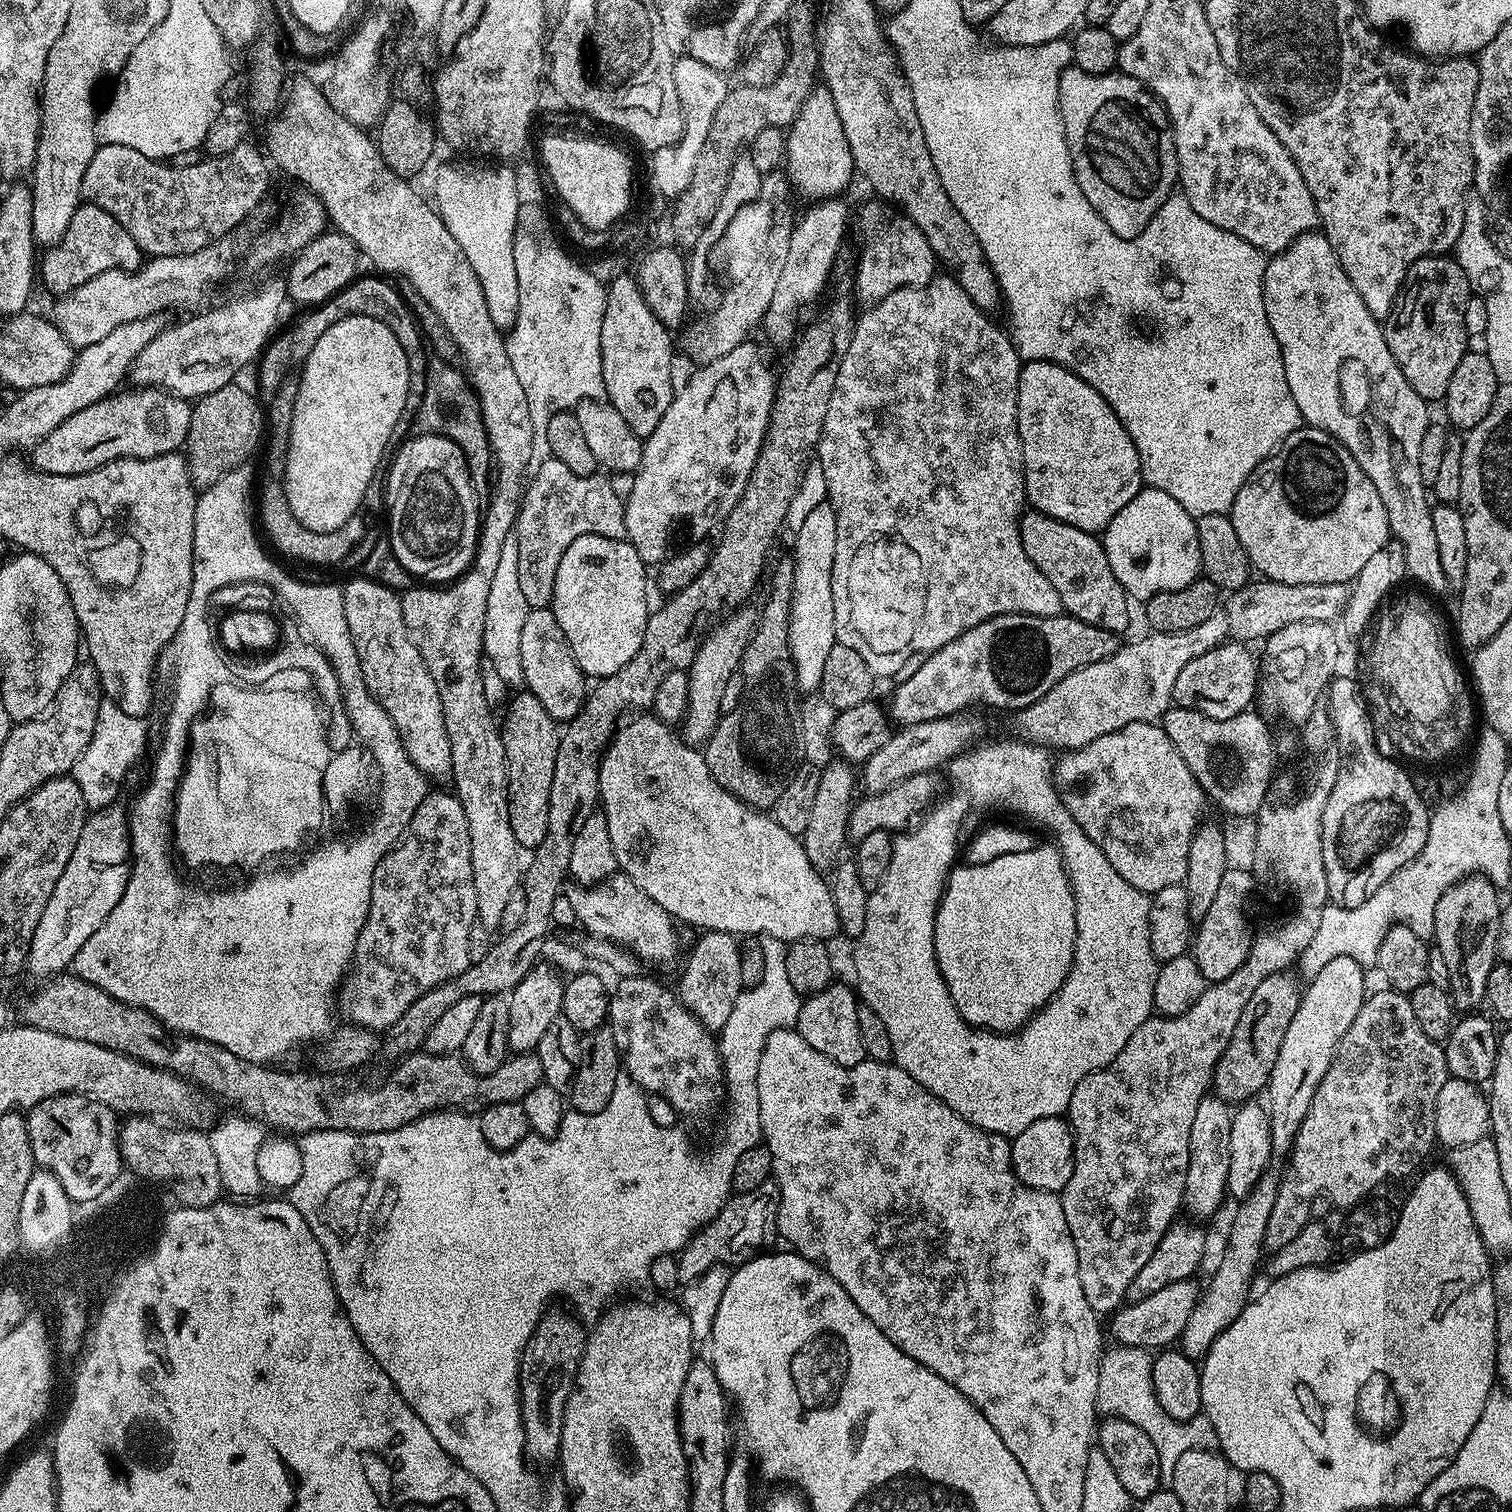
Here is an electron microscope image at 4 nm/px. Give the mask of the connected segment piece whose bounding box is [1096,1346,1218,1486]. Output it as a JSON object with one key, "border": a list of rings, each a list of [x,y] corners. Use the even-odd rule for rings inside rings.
{"border":[[[1109,1347],[1100,1358],[1096,1407],[1105,1417],[1117,1416],[1126,1422],[1134,1422],[1138,1430],[1146,1430],[1146,1434],[1150,1434],[1150,1442],[1154,1442],[1154,1450],[1158,1450],[1160,1459],[1161,1485],[1168,1486],[1174,1478],[1174,1462],[1178,1462],[1186,1450],[1215,1449],[1218,1434],[1214,1430],[1214,1422],[1210,1422],[1206,1415],[1195,1416],[1192,1420],[1175,1420],[1162,1410],[1162,1406],[1158,1406],[1152,1381],[1153,1359],[1153,1353],[1147,1348]]]}

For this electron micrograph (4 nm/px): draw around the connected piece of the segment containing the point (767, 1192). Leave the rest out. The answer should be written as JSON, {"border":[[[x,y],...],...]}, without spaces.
{"border":[[[768,1179],[749,1192],[735,1193],[722,1206],[722,1210],[700,1231],[692,1235],[685,1248],[678,1253],[676,1265],[681,1285],[691,1283],[693,1279],[716,1265],[739,1266],[745,1260],[763,1253],[777,1243],[778,1210],[780,1209],[780,1188],[775,1179]]]}

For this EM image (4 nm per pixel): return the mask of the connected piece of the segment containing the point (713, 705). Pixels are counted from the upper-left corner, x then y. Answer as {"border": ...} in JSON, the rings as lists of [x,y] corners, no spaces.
{"border":[[[736,612],[733,616],[727,616],[701,639],[694,662],[686,669],[690,698],[682,721],[682,736],[693,746],[703,745],[712,737],[722,715],[723,691],[726,690],[727,680],[739,669],[746,646],[756,628],[756,616],[753,613]]]}

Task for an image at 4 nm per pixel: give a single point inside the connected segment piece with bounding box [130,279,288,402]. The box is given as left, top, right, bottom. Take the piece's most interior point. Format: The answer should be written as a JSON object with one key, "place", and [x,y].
{"place":[202,354]}

